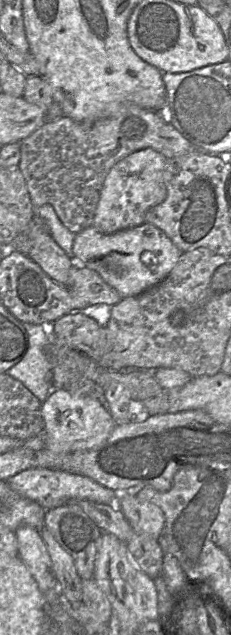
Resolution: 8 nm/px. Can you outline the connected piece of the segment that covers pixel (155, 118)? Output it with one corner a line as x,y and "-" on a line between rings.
123,105
119,112
94,122
76,122
66,116
45,122
20,142
18,167
26,182
32,205
35,208
51,205
63,225
78,234
92,227
103,183
111,168
126,156
146,148
157,151
167,159
202,152
162,118
160,113
136,105

